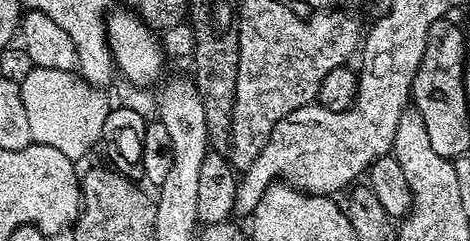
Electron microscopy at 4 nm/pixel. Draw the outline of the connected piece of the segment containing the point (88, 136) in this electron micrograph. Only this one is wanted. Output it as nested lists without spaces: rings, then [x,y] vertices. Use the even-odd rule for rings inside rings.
[[[35,66],[28,72],[20,83],[22,99],[24,100],[24,112],[28,115],[31,139],[39,146],[56,148],[64,152],[64,156],[81,160],[94,145],[99,145],[100,137],[104,132],[104,120],[108,120],[108,112],[112,108],[111,103],[106,103],[106,98],[101,89],[91,86],[81,73],[73,70],[58,71],[56,68]],[[45,118],[54,118],[54,126],[45,126]]]

